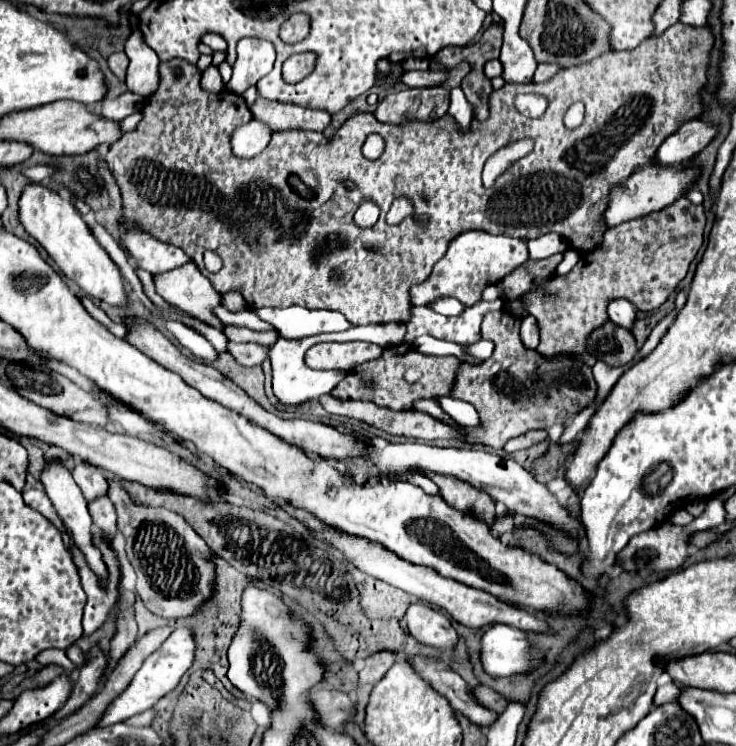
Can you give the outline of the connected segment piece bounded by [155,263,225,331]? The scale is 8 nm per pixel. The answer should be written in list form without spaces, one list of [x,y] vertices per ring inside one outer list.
[[[195,263],[155,275],[155,289],[169,305],[183,313],[199,317],[219,331],[225,329],[225,325],[211,313],[211,307],[221,303],[221,295],[213,289],[213,283],[199,273]]]

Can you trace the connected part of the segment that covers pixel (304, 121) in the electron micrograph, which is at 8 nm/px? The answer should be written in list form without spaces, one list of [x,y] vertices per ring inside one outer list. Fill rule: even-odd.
[[[259,97],[255,101],[255,119],[265,121],[273,131],[283,129],[309,129],[319,131],[329,125],[331,115],[327,111],[309,109],[293,103],[279,103],[279,101],[267,101]]]

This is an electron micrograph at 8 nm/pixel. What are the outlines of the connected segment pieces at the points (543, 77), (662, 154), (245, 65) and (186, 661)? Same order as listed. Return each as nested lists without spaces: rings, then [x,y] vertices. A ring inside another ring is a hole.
[[[541,63],[533,75],[533,81],[531,83],[541,83],[541,81],[547,81],[551,79],[555,73],[559,71],[557,65],[551,65],[551,63]]]
[[[693,119],[679,127],[677,133],[667,137],[659,147],[657,159],[661,165],[679,165],[703,151],[719,133],[719,127],[701,119]]]
[[[241,39],[237,43],[237,63],[233,65],[233,77],[227,83],[227,89],[233,93],[243,93],[251,85],[255,85],[263,75],[273,69],[277,51],[273,43],[265,39]]]
[[[193,627],[175,629],[165,639],[165,643],[145,659],[143,667],[135,673],[129,687],[115,701],[109,703],[109,709],[105,709],[103,719],[97,723],[97,727],[109,727],[115,723],[123,723],[123,721],[131,719],[133,715],[139,715],[139,713],[151,709],[159,699],[163,699],[167,693],[171,693],[179,685],[181,677],[187,673],[187,669],[195,661],[195,651],[197,651],[197,641],[195,641]]]

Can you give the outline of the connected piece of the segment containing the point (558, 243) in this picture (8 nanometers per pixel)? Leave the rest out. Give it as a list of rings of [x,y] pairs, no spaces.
[[[557,233],[541,235],[541,237],[533,239],[533,241],[529,241],[527,245],[529,245],[529,255],[535,261],[547,259],[547,257],[551,257],[555,253],[565,253],[567,251],[567,241]]]

